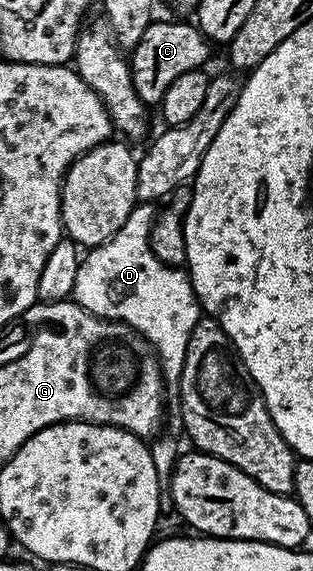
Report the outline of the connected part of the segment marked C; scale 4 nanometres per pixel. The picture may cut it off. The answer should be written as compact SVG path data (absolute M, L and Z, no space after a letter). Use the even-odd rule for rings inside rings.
M155 19L153 24L144 30L140 42L129 53L130 73L136 86L136 94L147 106L161 105L164 90L180 78L180 74L188 74L188 70L199 70L202 63L210 56L211 41L193 23L181 24L178 20Z

